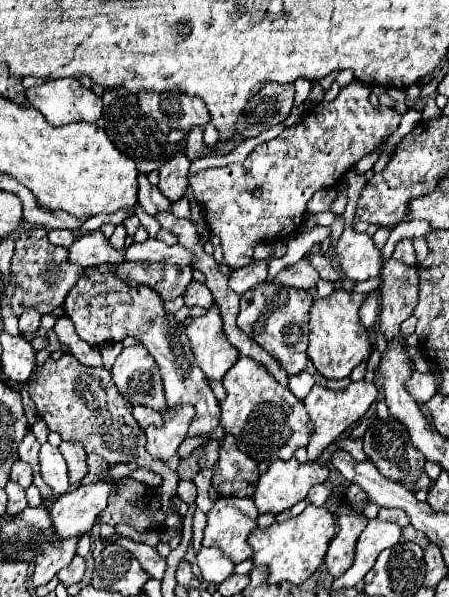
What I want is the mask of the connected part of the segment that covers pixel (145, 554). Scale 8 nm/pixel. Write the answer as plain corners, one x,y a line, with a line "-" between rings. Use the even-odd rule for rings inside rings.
116,534
114,538
100,538
100,540
102,540
104,546
108,546
108,544
112,544
112,542
124,546
126,550
130,550
130,552
136,556
136,560
142,564
142,568
144,568
152,578
162,580
164,570
166,570
166,560
156,552
156,548
152,548
152,546
148,546
148,544
138,544
138,542
134,542
134,540
130,540
130,538
124,538
124,536
120,536
120,534

